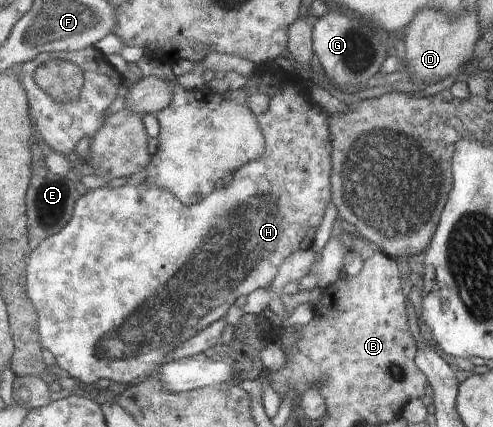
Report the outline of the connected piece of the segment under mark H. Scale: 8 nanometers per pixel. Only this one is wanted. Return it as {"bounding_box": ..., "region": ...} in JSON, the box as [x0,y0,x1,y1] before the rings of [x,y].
{"bounding_box":[25,84,332,384],"region":[[[288,84],[282,85],[281,89],[271,96],[269,110],[256,116],[265,140],[264,154],[238,170],[230,186],[214,190],[202,202],[197,202],[192,206],[186,206],[176,200],[170,191],[148,185],[146,182],[140,183],[139,186],[123,186],[120,182],[115,182],[95,192],[87,190],[82,197],[76,199],[68,224],[55,235],[46,237],[30,252],[27,258],[25,281],[27,282],[27,297],[34,305],[38,321],[39,344],[52,352],[56,358],[56,368],[59,368],[63,374],[86,384],[97,382],[100,378],[108,378],[120,384],[133,384],[138,380],[153,376],[157,368],[166,362],[167,352],[186,342],[214,321],[224,318],[239,295],[249,295],[259,288],[270,287],[270,282],[287,256],[296,250],[312,248],[316,230],[331,200],[329,178],[332,168],[332,145],[329,118],[324,110],[319,109],[318,105],[311,103],[311,100],[301,93],[298,86]]]}

